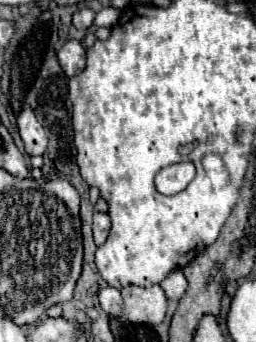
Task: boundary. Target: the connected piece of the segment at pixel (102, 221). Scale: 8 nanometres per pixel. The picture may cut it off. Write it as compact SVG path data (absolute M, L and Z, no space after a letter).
M94 212L94 222L92 222L92 230L94 230L94 244L100 246L106 242L108 232L110 232L110 220L106 214L102 212Z

